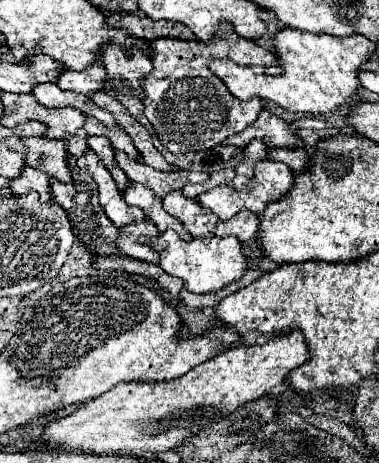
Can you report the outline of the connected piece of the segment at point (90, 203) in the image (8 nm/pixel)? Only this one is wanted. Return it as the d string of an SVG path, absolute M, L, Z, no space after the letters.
M67 156L67 166L71 170L71 182L59 182L57 178L51 178L49 186L51 186L51 194L53 200L59 202L63 206L63 210L69 216L73 234L89 248L91 254L99 254L99 256L111 256L111 254L119 254L119 250L115 250L115 238L117 234L117 226L107 218L107 214L103 212L99 200L97 200L97 184L93 180L93 176L87 170L81 170L77 166L77 160L73 156Z

